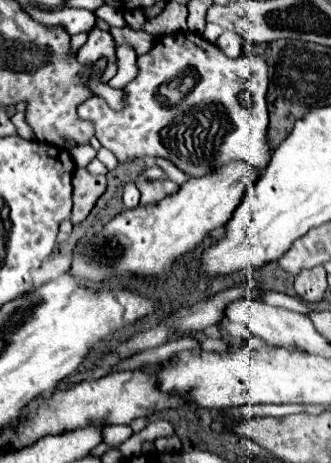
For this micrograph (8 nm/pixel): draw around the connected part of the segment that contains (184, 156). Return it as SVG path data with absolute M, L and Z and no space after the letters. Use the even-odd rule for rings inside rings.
M166 34L154 42L150 52L138 56L140 72L136 80L132 80L124 90L128 90L128 106L124 110L114 112L108 108L104 98L88 98L78 106L78 116L82 120L90 120L96 126L96 138L108 148L118 162L128 162L134 158L156 156L170 160L176 168L186 172L192 178L200 178L210 174L212 170L220 170L228 162L242 160L256 170L264 170L270 162L270 136L268 136L268 104L266 92L270 86L268 66L258 54L242 54L240 58L228 58L214 44L204 40L198 34ZM248 90L252 108L242 108L238 104L238 92Z

